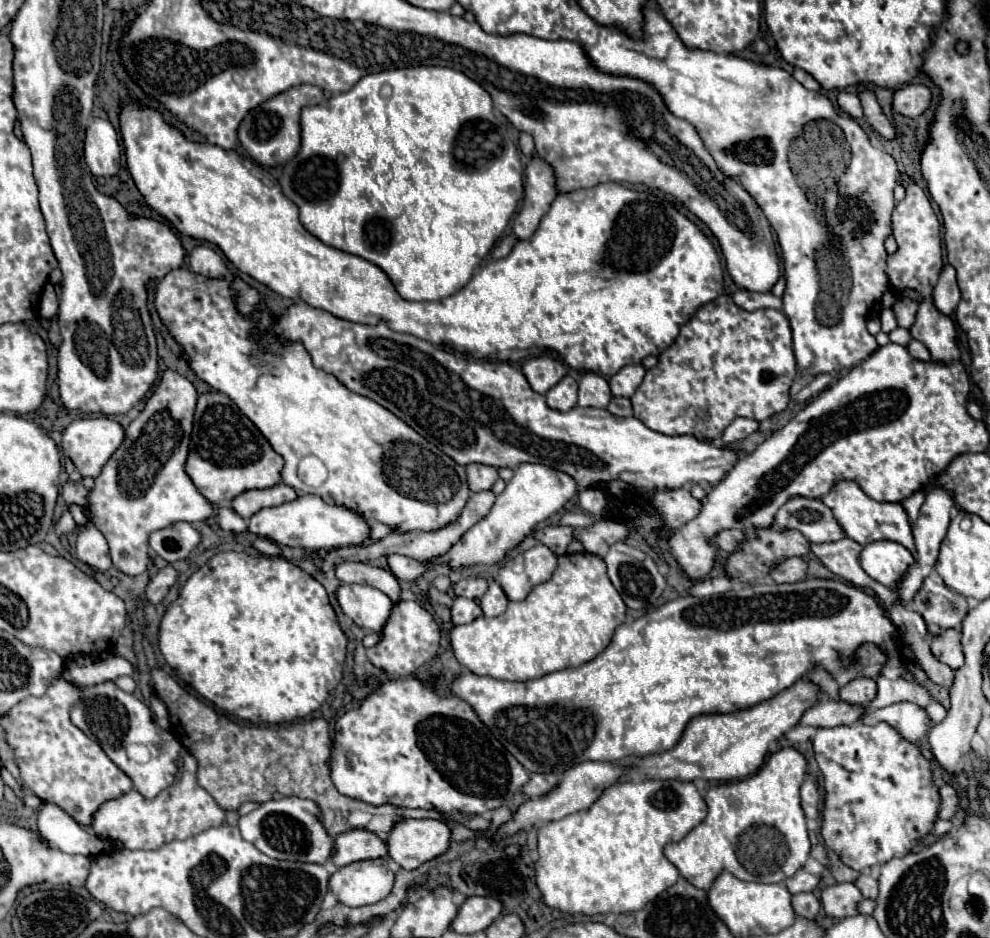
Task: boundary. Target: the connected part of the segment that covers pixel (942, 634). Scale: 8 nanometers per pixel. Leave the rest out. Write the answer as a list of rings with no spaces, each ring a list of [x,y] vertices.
[[[949,628],[949,630],[939,630],[933,634],[931,640],[931,650],[937,660],[945,662],[947,666],[961,668],[963,666],[963,648],[961,648],[961,630]]]

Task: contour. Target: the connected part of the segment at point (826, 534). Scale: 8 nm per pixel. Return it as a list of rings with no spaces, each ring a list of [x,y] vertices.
[[[791,498],[787,500],[779,512],[775,514],[773,528],[795,528],[799,530],[809,542],[835,542],[843,538],[843,528],[835,522],[835,516],[823,500],[817,498]]]

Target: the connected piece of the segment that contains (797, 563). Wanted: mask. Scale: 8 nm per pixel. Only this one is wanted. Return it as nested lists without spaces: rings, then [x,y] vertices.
[[[789,558],[779,566],[771,568],[771,578],[775,582],[799,582],[807,574],[807,562],[803,558]]]

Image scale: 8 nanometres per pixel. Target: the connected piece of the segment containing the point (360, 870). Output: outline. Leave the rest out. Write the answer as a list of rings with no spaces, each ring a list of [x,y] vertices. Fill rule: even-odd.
[[[387,858],[351,862],[329,878],[329,890],[345,906],[365,906],[383,900],[393,888]]]

